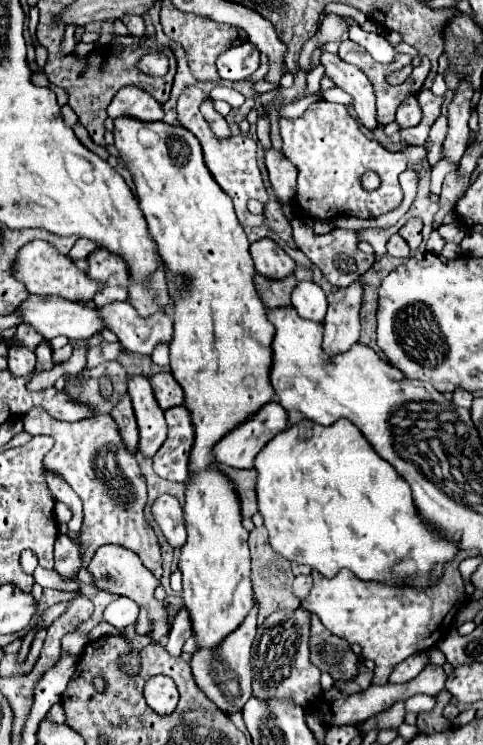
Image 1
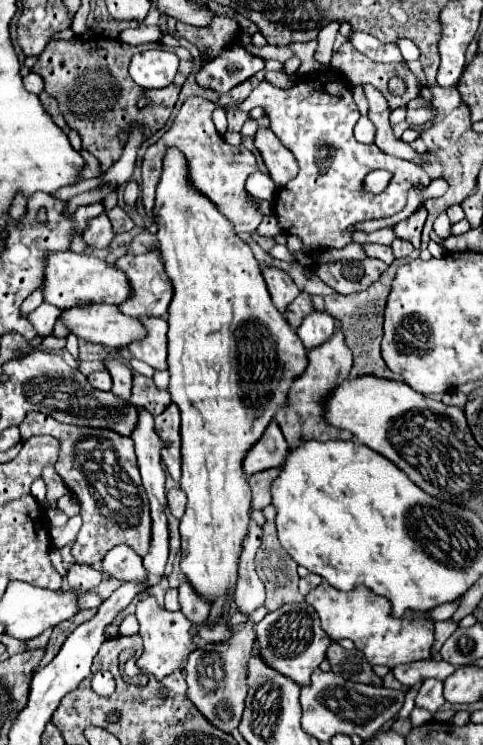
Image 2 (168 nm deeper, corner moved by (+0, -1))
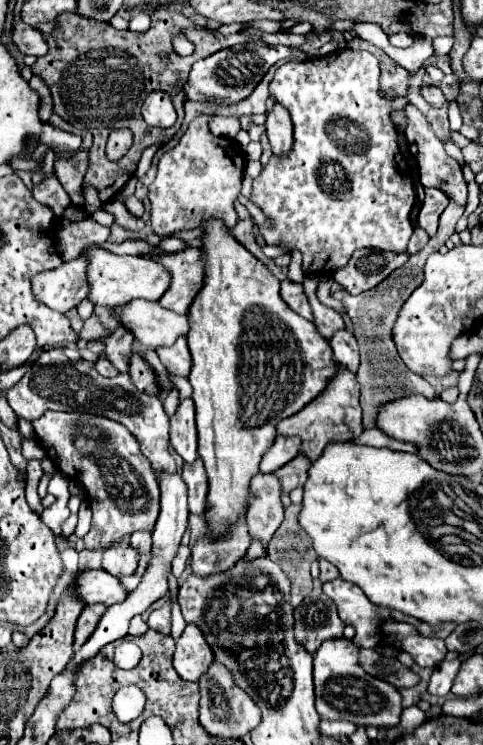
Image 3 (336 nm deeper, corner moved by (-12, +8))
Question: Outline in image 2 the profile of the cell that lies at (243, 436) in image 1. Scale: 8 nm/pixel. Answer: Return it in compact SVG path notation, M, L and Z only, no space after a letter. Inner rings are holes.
M272 421L266 427L264 435L248 449L248 453L242 461L244 473L252 475L252 473L258 473L258 471L264 471L270 467L280 467L284 463L286 451L288 451L288 443L286 443L278 423Z

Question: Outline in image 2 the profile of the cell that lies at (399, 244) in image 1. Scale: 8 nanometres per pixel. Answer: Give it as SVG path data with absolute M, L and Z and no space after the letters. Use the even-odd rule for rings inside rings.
M394 239L392 249L394 249L394 257L396 257L396 259L400 259L400 257L408 257L408 255L414 251L412 243L408 243L408 241L404 241L404 239Z

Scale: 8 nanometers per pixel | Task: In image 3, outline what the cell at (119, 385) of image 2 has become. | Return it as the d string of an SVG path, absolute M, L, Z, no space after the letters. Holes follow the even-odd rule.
M118 326L110 338L102 338L106 346L106 358L112 360L118 372L128 370L128 356L130 356L130 346L132 346L132 332L124 326Z

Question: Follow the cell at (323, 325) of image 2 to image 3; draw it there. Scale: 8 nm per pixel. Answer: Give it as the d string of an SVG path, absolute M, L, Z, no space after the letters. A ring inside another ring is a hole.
M348 330L336 332L336 336L332 336L332 340L330 340L330 346L334 350L336 362L342 368L346 368L350 372L358 372L358 366L360 366L358 342L356 342L356 338Z

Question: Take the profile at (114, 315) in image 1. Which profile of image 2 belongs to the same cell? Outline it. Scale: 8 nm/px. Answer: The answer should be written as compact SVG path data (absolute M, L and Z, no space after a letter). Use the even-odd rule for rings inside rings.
M138 317L146 327L146 337L128 345L132 357L152 365L154 369L166 369L166 331L168 323L162 317Z

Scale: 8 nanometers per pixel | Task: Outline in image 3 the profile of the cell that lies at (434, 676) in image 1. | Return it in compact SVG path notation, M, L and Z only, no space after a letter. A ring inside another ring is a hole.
M348 638L324 640L314 654L314 686L316 686L316 710L322 720L348 720L362 726L394 728L400 724L402 696L392 684L378 680L362 670L358 664L358 646Z

